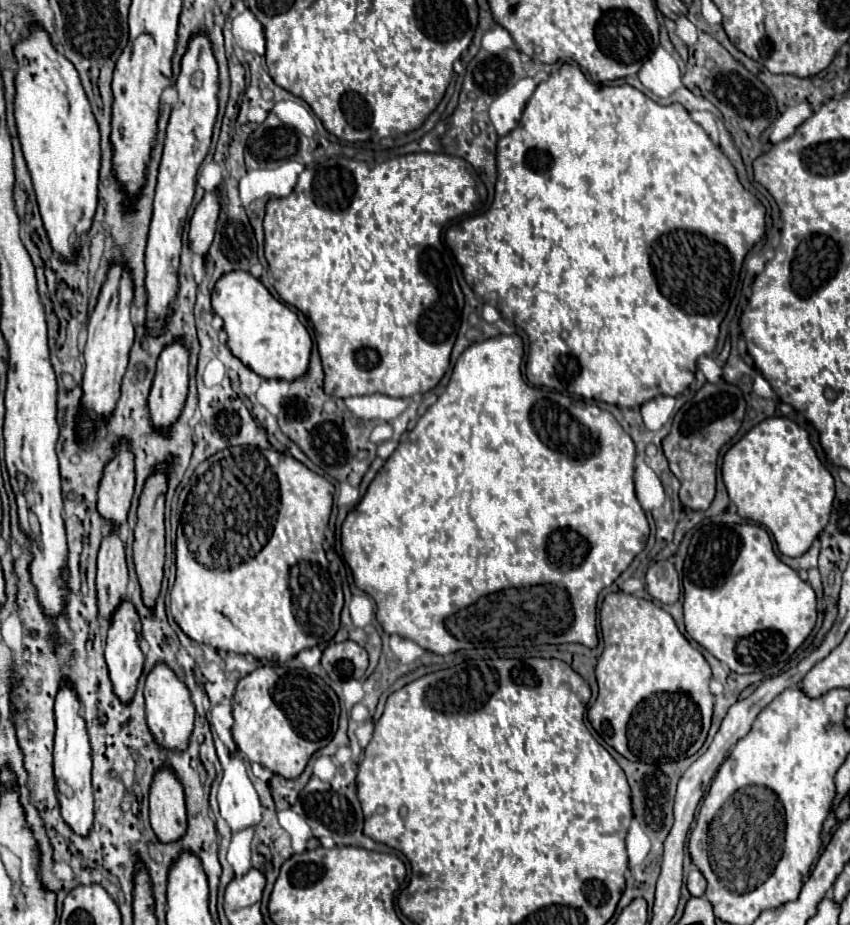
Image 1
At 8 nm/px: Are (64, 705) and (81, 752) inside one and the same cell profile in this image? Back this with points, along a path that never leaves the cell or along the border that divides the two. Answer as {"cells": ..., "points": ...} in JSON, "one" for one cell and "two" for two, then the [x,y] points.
{"cells":"one","points":[[75,741]]}

